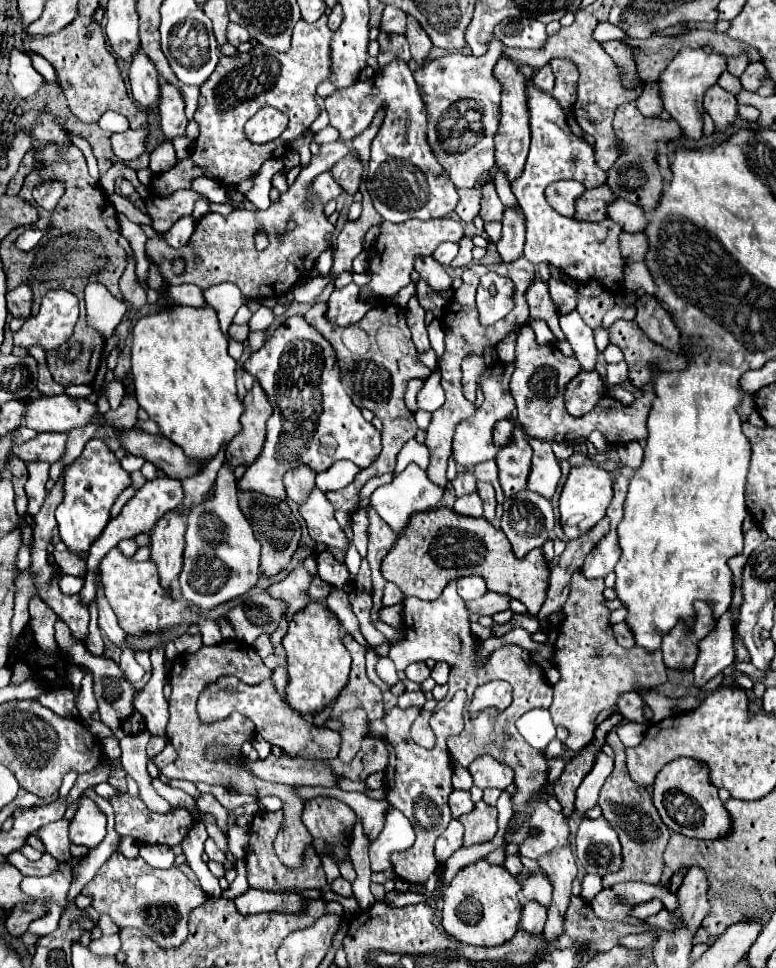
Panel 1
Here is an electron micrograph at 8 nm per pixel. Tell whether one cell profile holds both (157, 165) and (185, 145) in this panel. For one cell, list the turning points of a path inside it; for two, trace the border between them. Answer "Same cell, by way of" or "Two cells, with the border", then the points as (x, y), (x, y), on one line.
Two cells, with the border (171, 141), (173, 143), (173, 146), (175, 147), (178, 160)

